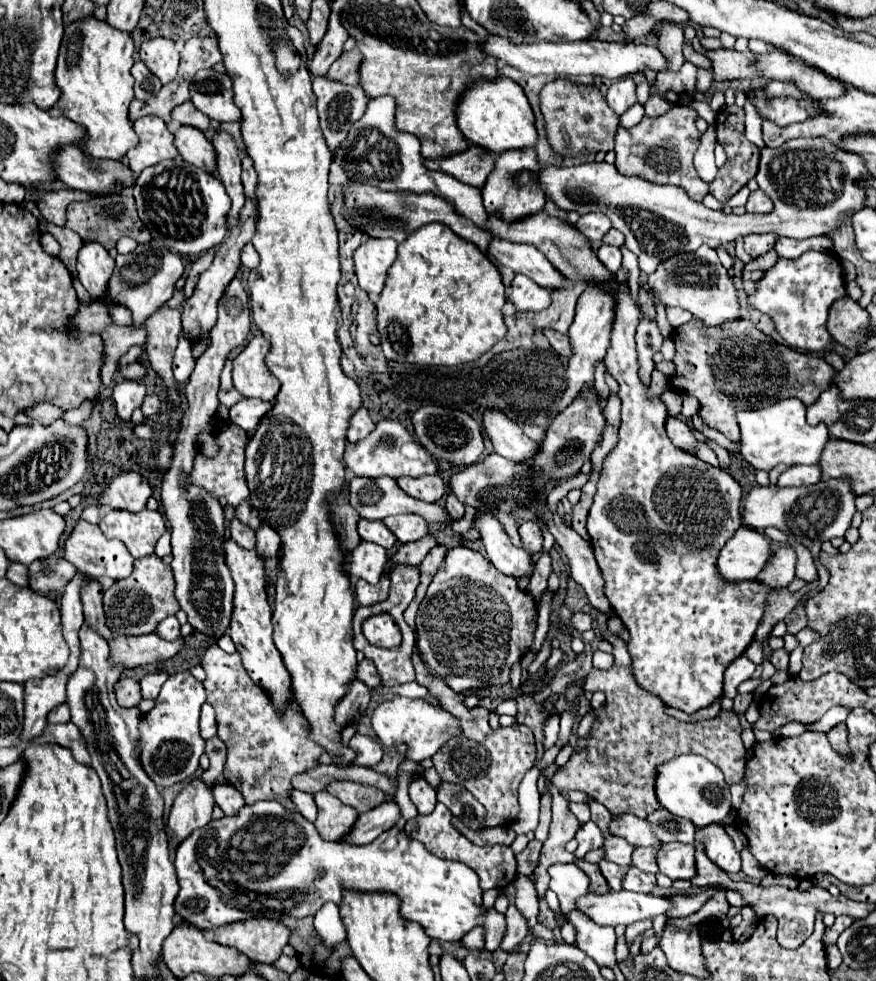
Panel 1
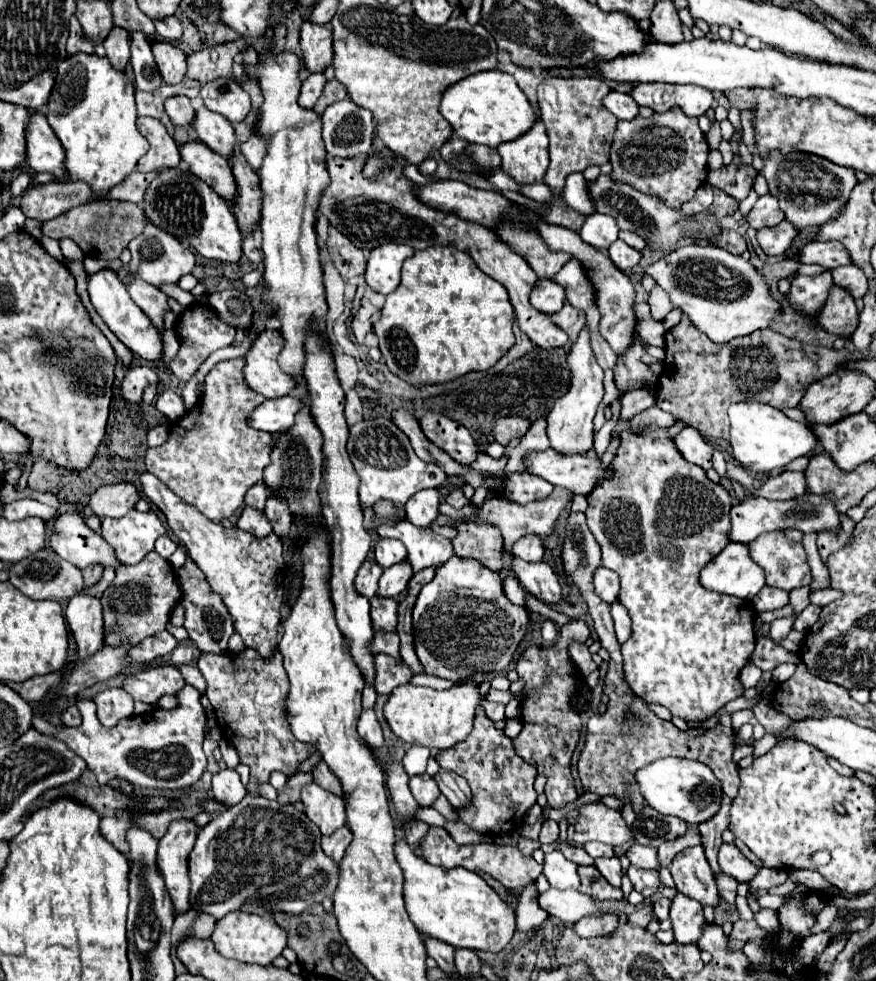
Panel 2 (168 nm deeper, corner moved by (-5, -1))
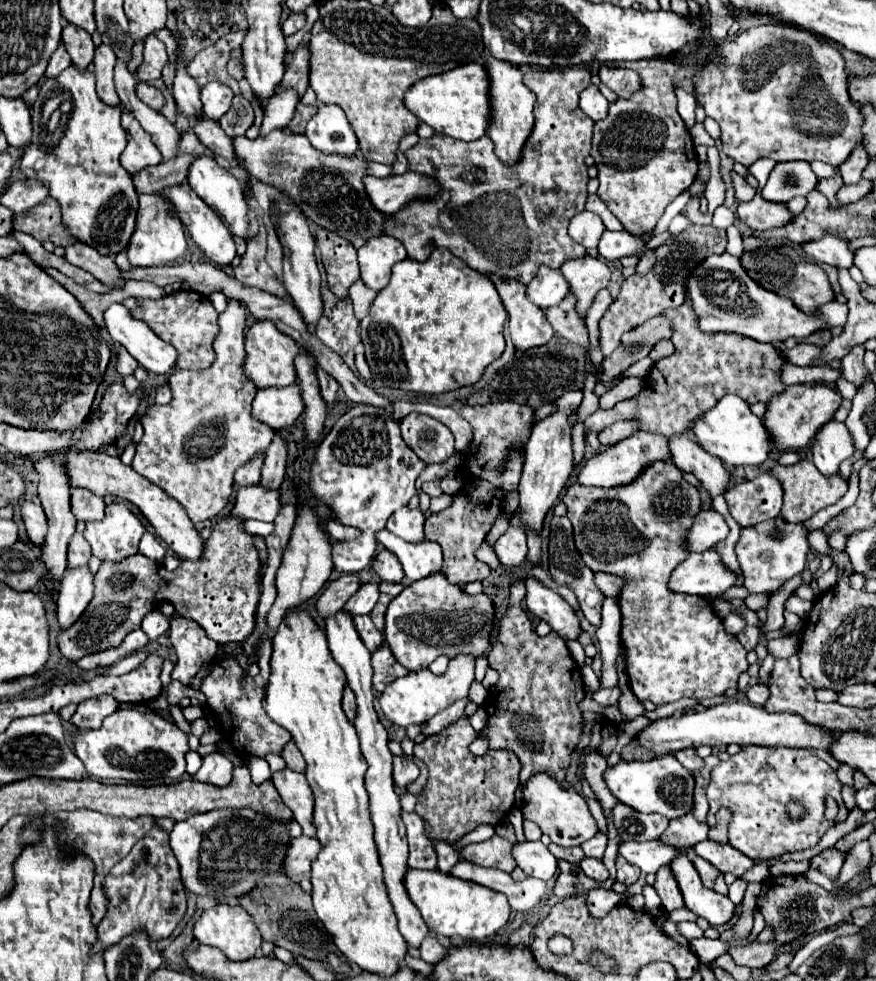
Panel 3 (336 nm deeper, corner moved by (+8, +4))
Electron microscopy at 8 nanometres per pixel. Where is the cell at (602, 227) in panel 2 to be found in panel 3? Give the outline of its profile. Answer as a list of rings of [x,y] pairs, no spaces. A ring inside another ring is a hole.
[[[586,210],[580,212],[580,214],[576,214],[572,218],[572,222],[570,222],[570,228],[568,228],[570,236],[578,244],[582,244],[588,252],[596,250],[598,240],[600,240],[600,236],[602,236],[604,230],[606,230],[606,226],[604,226],[602,218],[598,214],[594,214],[594,212],[586,212]]]

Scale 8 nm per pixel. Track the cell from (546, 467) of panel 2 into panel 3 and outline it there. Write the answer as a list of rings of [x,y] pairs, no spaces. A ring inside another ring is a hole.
[[[638,430],[630,438],[624,438],[622,442],[618,442],[614,446],[608,446],[606,450],[598,452],[594,458],[590,458],[584,464],[580,464],[576,480],[580,484],[584,484],[584,486],[602,486],[602,488],[622,486],[622,484],[632,482],[654,460],[670,460],[668,438],[662,436],[662,434]]]

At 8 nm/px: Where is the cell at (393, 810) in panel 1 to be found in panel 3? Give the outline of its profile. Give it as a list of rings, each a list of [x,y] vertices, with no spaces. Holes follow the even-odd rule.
[[[294,838],[288,848],[282,872],[290,876],[310,876],[310,864],[316,860],[316,854],[320,854],[318,838]]]

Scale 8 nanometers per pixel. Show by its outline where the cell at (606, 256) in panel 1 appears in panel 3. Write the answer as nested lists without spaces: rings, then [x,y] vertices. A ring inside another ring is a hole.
[[[606,230],[600,238],[600,244],[598,244],[598,254],[600,258],[604,258],[606,262],[614,262],[614,260],[620,260],[624,256],[638,256],[646,244],[648,244],[650,238],[642,238],[642,236],[634,236],[630,232],[610,232]]]

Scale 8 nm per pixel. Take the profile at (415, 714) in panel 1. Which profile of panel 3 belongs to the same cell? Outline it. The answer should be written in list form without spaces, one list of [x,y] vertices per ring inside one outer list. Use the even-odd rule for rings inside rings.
[[[458,656],[454,660],[450,660],[448,670],[442,676],[434,676],[428,668],[418,670],[418,672],[410,672],[404,678],[396,678],[394,682],[390,682],[382,696],[380,696],[380,708],[384,712],[384,716],[388,718],[390,724],[394,726],[410,726],[410,724],[420,724],[421,727],[425,723],[436,716],[440,710],[448,708],[450,704],[454,704],[456,700],[464,698],[470,690],[470,684],[474,682],[474,658],[472,656]]]

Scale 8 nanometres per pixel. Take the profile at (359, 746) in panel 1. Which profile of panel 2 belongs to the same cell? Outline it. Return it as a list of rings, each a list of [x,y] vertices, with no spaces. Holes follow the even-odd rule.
[[[363,709],[359,723],[357,723],[359,737],[371,747],[371,749],[381,749],[383,747],[383,733],[381,725],[377,721],[377,715],[373,709]]]

